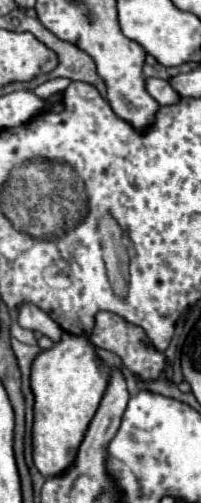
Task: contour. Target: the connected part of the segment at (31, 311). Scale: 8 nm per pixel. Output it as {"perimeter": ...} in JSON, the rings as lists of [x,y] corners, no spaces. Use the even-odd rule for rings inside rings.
{"perimeter":[[[21,304],[19,306],[19,316],[17,316],[19,326],[29,328],[29,330],[39,330],[41,334],[49,336],[53,342],[59,342],[61,338],[61,328],[57,322],[53,322],[43,310],[39,310],[35,304]]]}

